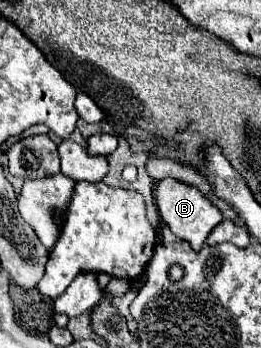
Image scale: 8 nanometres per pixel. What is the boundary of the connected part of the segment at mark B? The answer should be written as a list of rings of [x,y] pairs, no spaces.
[[[165,178],[165,180],[157,182],[155,188],[153,188],[153,198],[155,198],[155,204],[157,204],[161,220],[171,228],[171,232],[177,238],[187,240],[191,244],[191,248],[197,250],[197,252],[203,248],[205,238],[215,228],[215,224],[219,224],[223,220],[221,210],[215,208],[209,200],[205,200],[205,196],[197,188],[181,184],[177,180]]]

